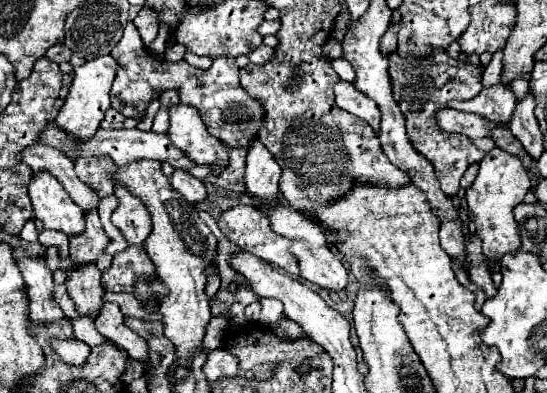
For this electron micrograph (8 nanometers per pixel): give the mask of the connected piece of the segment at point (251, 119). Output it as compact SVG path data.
M131 20L125 26L123 38L111 50L111 56L119 62L117 76L115 76L115 82L111 88L111 108L119 110L127 118L129 116L141 118L145 108L149 106L155 90L163 92L163 90L175 88L175 90L179 90L179 98L183 104L195 106L199 110L207 130L231 148L235 148L235 146L247 148L249 142L255 138L257 130L261 128L261 118L263 118L261 104L241 88L239 66L235 64L235 60L215 58L213 66L209 70L193 68L187 62L169 64L169 62L155 60L147 52L145 44Z

